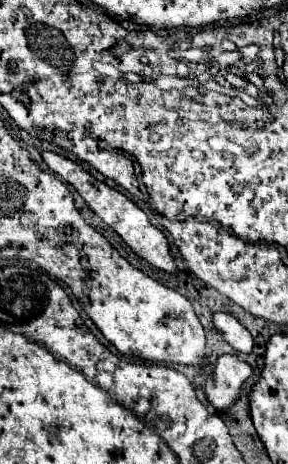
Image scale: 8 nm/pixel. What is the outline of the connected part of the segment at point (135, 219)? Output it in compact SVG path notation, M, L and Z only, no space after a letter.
M45 151L45 153L43 153L43 161L49 165L49 169L51 169L55 175L59 175L63 181L71 183L71 185L79 191L79 195L85 199L85 203L87 203L109 227L113 227L113 229L123 237L123 241L125 241L139 257L143 257L147 263L151 263L153 267L163 269L163 271L167 271L167 273L177 273L177 271L179 271L179 269L177 269L177 263L175 263L175 259L173 259L173 255L171 255L167 237L165 237L157 227L153 227L153 225L149 223L147 215L145 215L133 201L129 201L121 191L117 191L115 187L109 187L107 183L91 177L81 165L77 165L75 161L67 159L67 157L61 157L61 155L57 155L57 153Z

